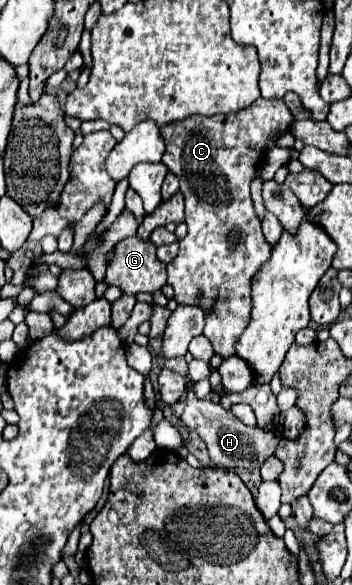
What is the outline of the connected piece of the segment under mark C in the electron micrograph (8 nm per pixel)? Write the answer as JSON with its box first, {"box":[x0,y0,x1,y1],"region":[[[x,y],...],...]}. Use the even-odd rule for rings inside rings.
{"box":[161,98,293,358],"region":[[[257,98],[249,108],[231,114],[215,114],[215,116],[189,116],[187,120],[179,120],[179,124],[167,124],[161,128],[161,136],[165,140],[163,164],[179,176],[181,194],[185,196],[185,222],[189,226],[189,234],[179,242],[179,254],[173,262],[167,264],[169,284],[175,290],[175,300],[187,304],[199,304],[207,314],[207,334],[215,352],[223,358],[235,354],[235,342],[241,332],[247,328],[251,320],[251,282],[253,276],[261,270],[261,266],[269,260],[271,248],[263,238],[261,222],[255,216],[251,202],[251,180],[255,174],[255,164],[263,162],[263,152],[267,150],[269,140],[281,138],[293,124],[293,116],[283,100],[265,100]],[[231,232],[239,234],[239,242],[235,248],[229,248]],[[203,290],[203,298],[197,298],[197,292]]]}

